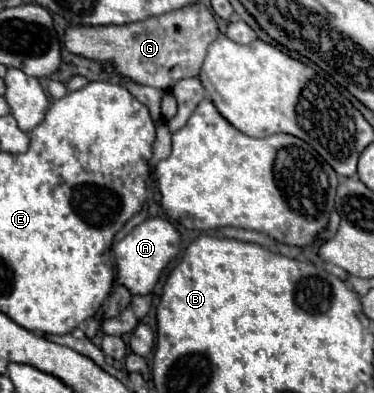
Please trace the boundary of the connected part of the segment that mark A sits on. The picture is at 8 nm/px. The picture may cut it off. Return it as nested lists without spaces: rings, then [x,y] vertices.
[[[163,217],[145,219],[113,247],[117,283],[127,287],[131,295],[149,295],[153,291],[161,271],[177,255],[179,247],[181,247],[181,235],[167,219],[163,219]]]

